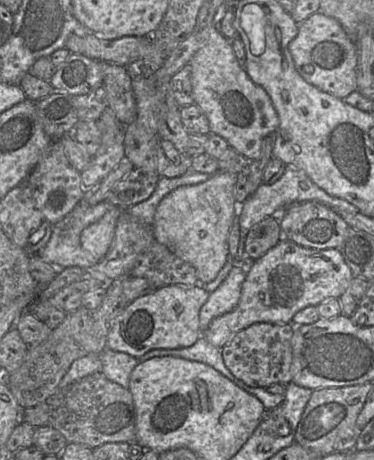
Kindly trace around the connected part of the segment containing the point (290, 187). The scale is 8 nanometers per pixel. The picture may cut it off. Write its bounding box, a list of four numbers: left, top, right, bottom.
[201,165,358,294]

